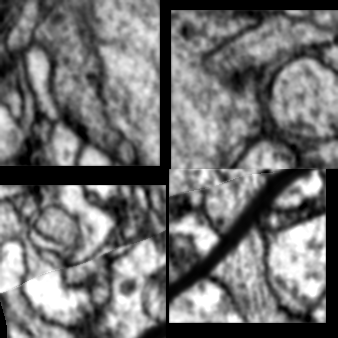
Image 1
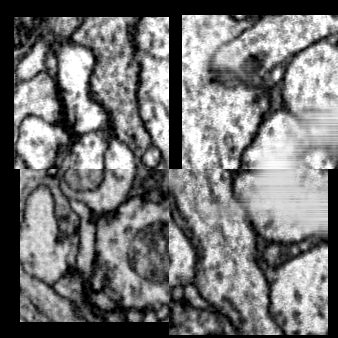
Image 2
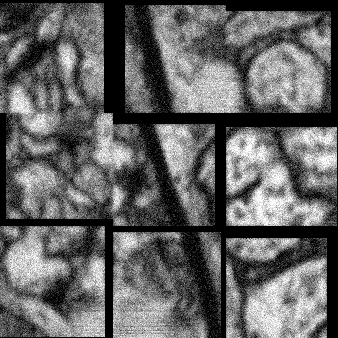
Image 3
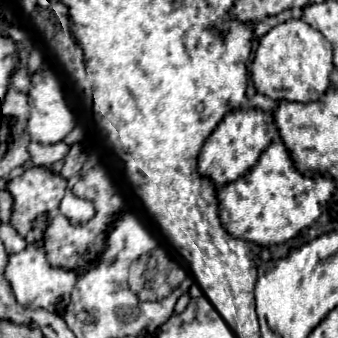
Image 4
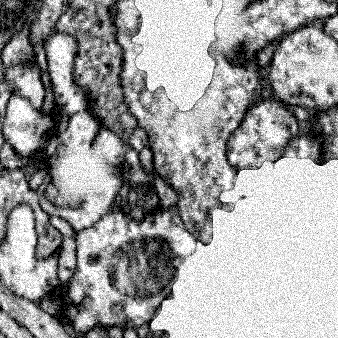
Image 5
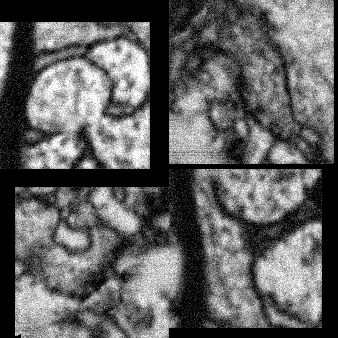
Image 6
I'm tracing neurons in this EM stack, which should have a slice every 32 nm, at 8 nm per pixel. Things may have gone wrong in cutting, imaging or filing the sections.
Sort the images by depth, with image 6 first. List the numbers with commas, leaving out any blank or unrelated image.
6, 4, 3, 1, 5, 2

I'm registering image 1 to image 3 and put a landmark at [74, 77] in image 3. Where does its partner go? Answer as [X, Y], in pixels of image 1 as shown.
[46, 86]

